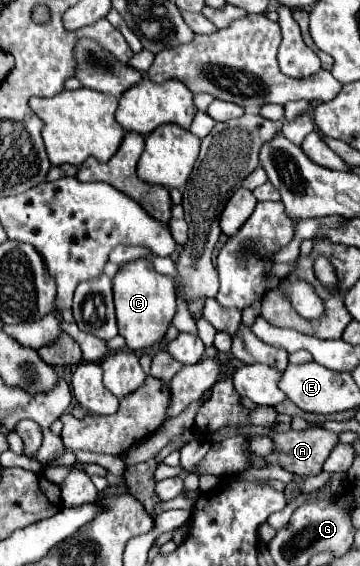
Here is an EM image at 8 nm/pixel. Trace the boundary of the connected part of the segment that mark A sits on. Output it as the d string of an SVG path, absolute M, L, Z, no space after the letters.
M311 423L303 431L290 429L279 435L277 447L281 453L269 457L271 463L295 473L297 477L309 477L321 473L321 467L333 447L339 443L337 433L325 429L319 423Z

